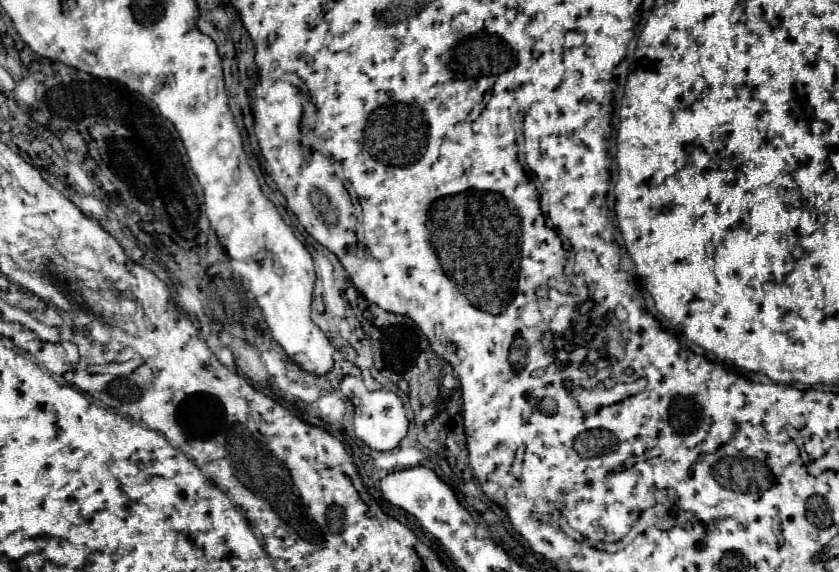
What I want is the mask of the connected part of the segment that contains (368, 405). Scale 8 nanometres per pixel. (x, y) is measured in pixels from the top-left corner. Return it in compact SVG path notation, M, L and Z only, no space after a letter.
M345 376L341 382L341 392L347 398L351 398L351 402L355 404L355 434L357 434L357 438L361 438L373 450L393 450L399 446L399 442L407 434L409 420L405 416L403 402L399 400L397 394L393 394L391 390L383 390L383 388L377 392L363 394L365 388L363 388L363 380L359 376Z

